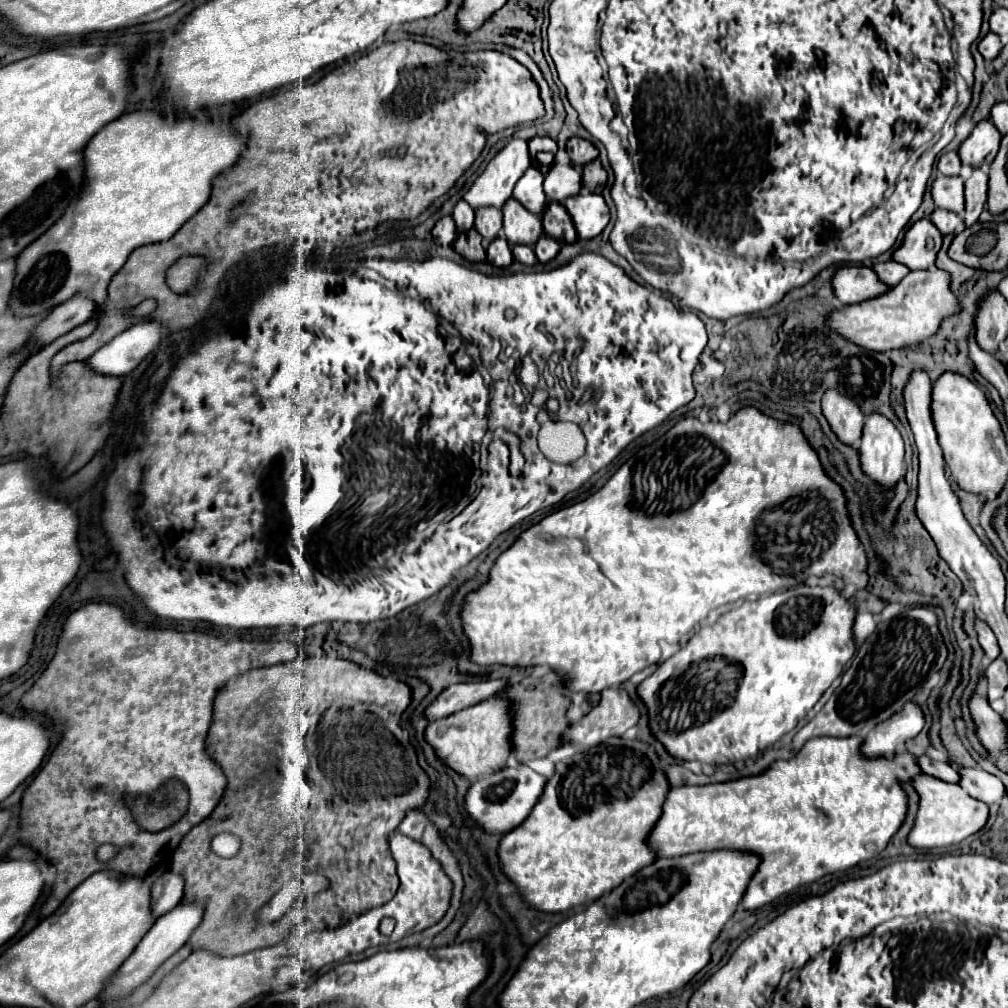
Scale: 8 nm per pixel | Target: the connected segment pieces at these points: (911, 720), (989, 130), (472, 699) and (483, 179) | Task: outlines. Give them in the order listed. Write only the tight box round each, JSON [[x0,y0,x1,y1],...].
[[860,702,924,758],[958,120,1000,166],[424,680,506,722],[464,138,530,208]]

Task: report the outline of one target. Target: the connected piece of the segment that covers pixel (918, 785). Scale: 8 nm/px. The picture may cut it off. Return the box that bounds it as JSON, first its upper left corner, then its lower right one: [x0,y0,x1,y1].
[906,774,988,848]

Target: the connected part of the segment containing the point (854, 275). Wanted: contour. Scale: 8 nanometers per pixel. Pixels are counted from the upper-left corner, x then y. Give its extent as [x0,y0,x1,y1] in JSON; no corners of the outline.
[832,266,888,304]

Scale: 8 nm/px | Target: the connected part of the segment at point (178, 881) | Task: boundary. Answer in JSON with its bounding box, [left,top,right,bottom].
[150,872,184,918]

